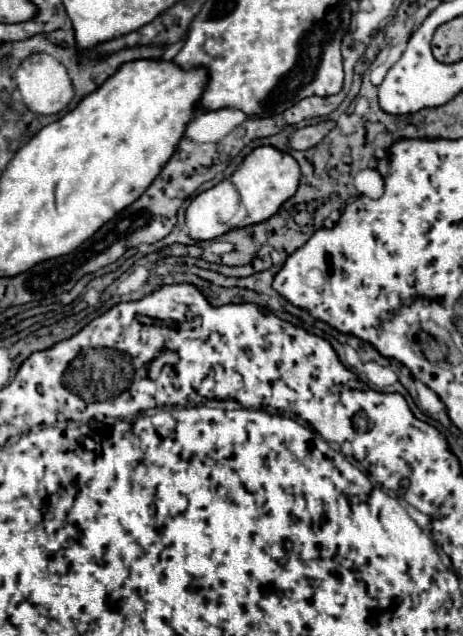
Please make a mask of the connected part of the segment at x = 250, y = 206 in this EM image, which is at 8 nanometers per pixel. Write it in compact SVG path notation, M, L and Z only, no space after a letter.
M261 146L255 148L241 164L241 168L231 174L227 180L219 182L217 186L201 192L187 208L185 226L193 240L213 240L223 236L233 228L243 228L251 224L265 222L271 218L281 204L295 194L299 186L299 164L293 156L271 148Z

